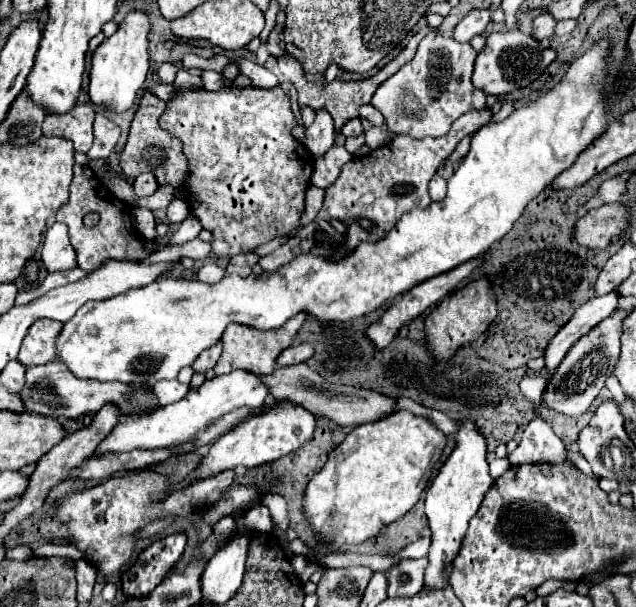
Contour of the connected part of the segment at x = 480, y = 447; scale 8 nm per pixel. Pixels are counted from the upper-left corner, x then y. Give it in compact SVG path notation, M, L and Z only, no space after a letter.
M462 420L460 430L456 434L456 448L450 454L450 458L440 468L438 476L426 490L426 516L432 530L432 546L428 552L428 568L424 576L424 588L446 588L446 566L452 564L456 554L460 552L462 540L468 530L468 522L478 512L484 494L492 486L492 478L488 472L488 460L486 460L486 440L480 434L480 430L474 426L472 420Z

